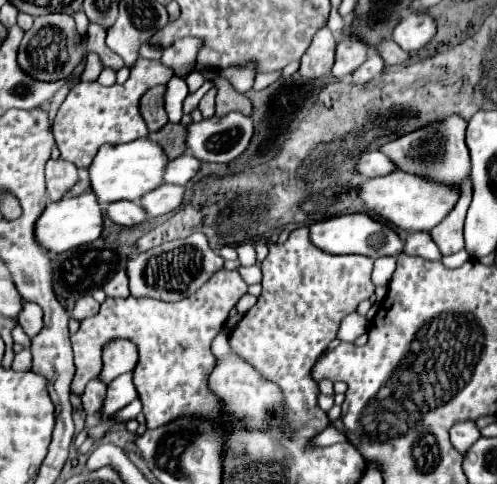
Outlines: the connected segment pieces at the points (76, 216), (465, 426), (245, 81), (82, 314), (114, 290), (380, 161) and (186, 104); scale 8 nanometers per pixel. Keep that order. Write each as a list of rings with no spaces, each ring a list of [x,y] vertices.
[[[93,192],[73,196],[73,198],[63,198],[59,202],[51,202],[45,208],[45,212],[39,216],[35,224],[35,238],[41,242],[45,250],[65,252],[97,240],[103,232],[103,216],[105,216],[105,210],[101,208]]]
[[[463,420],[463,422],[455,422],[449,430],[451,434],[451,444],[461,452],[465,454],[467,448],[471,448],[471,444],[475,440],[481,438],[481,432],[477,428],[477,424],[473,420]]]
[[[249,62],[247,66],[229,66],[219,72],[223,78],[231,82],[237,92],[249,92],[253,88],[253,80],[257,76],[257,64]]]
[[[83,296],[77,304],[75,304],[75,308],[73,308],[73,312],[71,312],[71,318],[75,318],[75,320],[85,320],[85,318],[89,318],[89,316],[93,316],[93,314],[97,314],[99,312],[99,302],[95,302],[91,296]]]
[[[125,270],[117,272],[105,286],[103,286],[105,294],[107,296],[113,296],[113,298],[127,298],[129,296],[129,280],[127,280],[127,274]]]
[[[369,152],[367,156],[361,156],[359,172],[363,172],[363,176],[367,176],[367,178],[387,176],[387,174],[395,172],[395,164],[383,152]]]
[[[206,81],[196,92],[189,94],[183,102],[183,113],[190,114],[195,108],[197,108],[201,98],[213,86],[213,81]]]

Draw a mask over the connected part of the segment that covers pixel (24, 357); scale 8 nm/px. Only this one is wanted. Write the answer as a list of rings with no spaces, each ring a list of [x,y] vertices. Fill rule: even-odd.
[[[24,348],[19,353],[15,354],[11,368],[15,371],[26,372],[31,370],[32,354],[29,348]]]

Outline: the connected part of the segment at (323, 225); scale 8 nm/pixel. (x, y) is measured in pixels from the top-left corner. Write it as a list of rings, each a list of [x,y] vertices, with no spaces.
[[[343,214],[311,224],[311,242],[331,254],[363,254],[369,258],[397,256],[403,252],[403,240],[393,226],[371,218],[369,214]]]

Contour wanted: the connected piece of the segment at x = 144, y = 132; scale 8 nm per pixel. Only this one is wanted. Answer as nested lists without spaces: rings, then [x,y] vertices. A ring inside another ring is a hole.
[[[139,58],[137,64],[131,68],[129,80],[121,86],[101,86],[97,82],[83,80],[75,84],[65,102],[59,106],[53,124],[53,136],[57,148],[61,150],[61,158],[73,162],[77,168],[87,168],[103,144],[125,144],[137,138],[147,138],[149,130],[139,114],[139,98],[147,88],[165,84],[171,76],[171,70],[163,66],[159,60]]]

